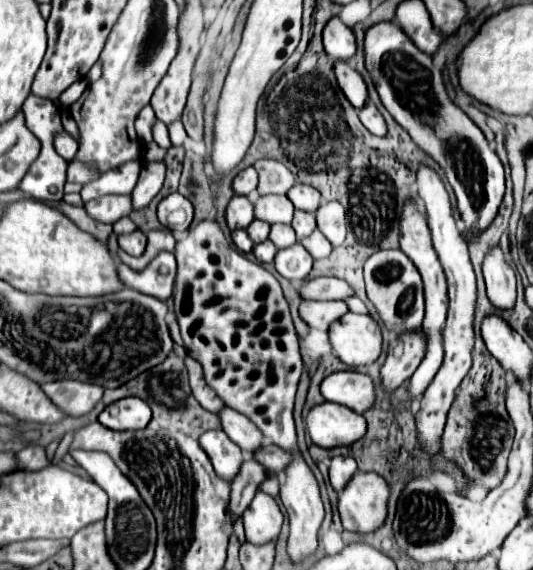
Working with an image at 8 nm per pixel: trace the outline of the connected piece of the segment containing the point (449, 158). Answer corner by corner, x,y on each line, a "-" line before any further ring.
380,21
372,27
368,27
366,39
364,39
364,61
366,61
366,69
376,85
376,91
378,91
384,107
412,135
416,145
420,149
424,149
426,153
430,153
440,163
440,167
446,171
448,181
450,181
450,185
456,193
456,199
458,199
460,219
464,223
460,233
466,243
472,243
480,233
484,233
492,225
494,217
498,215
502,197
504,197
504,167
502,167
498,155
490,149
486,137
476,127
476,123
448,99
444,83
442,83
442,73
434,65
432,57
428,53
420,51
394,21

